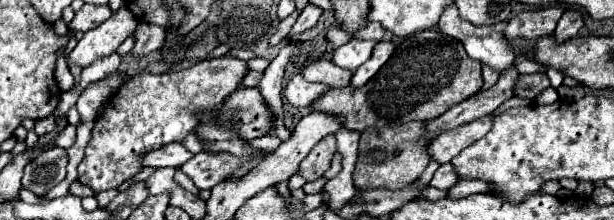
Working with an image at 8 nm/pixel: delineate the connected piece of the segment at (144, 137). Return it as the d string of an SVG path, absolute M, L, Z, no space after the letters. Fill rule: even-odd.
M226 54L180 72L136 74L122 84L96 120L84 160L78 166L78 180L94 192L118 188L124 180L142 170L142 160L138 160L142 152L162 148L166 142L180 142L182 136L190 134L198 124L194 112L218 108L234 90L240 88L248 70L246 62Z

